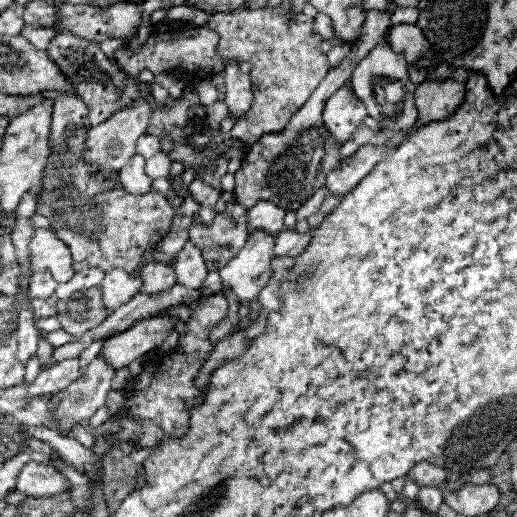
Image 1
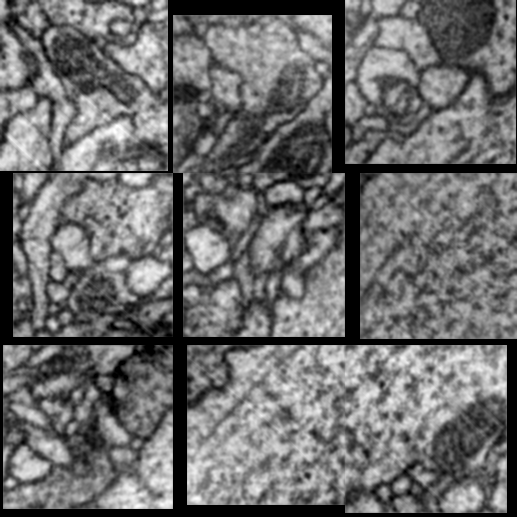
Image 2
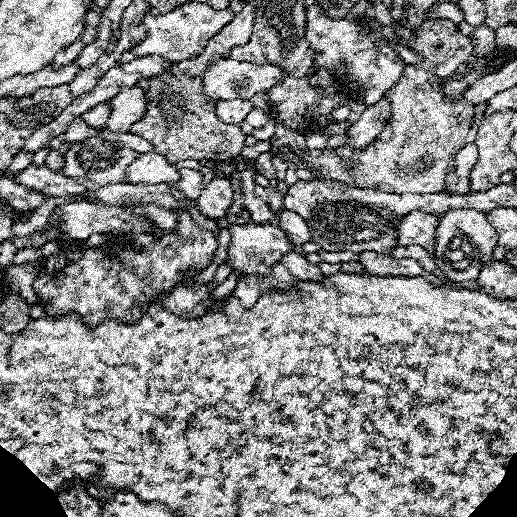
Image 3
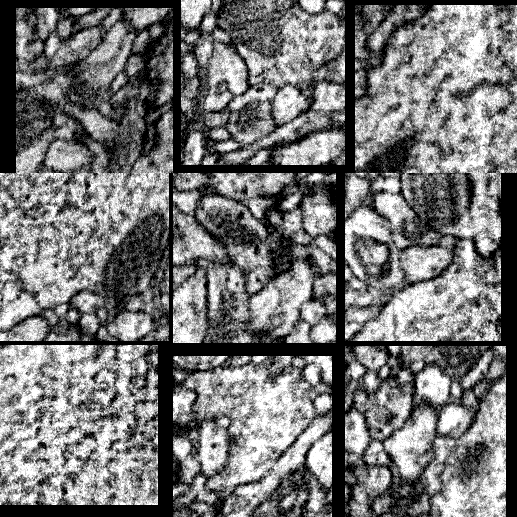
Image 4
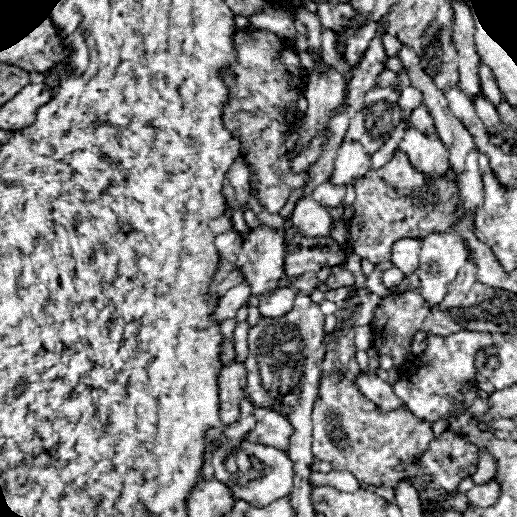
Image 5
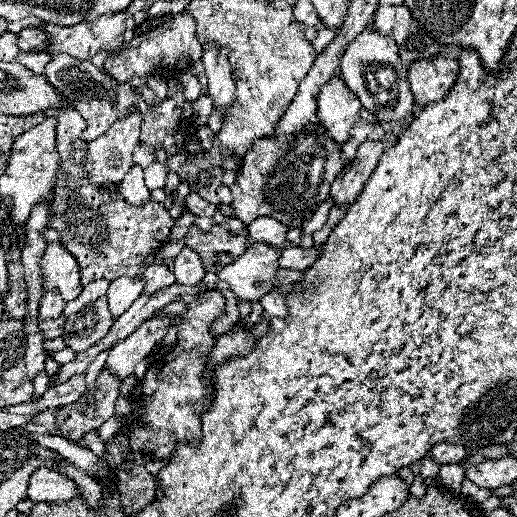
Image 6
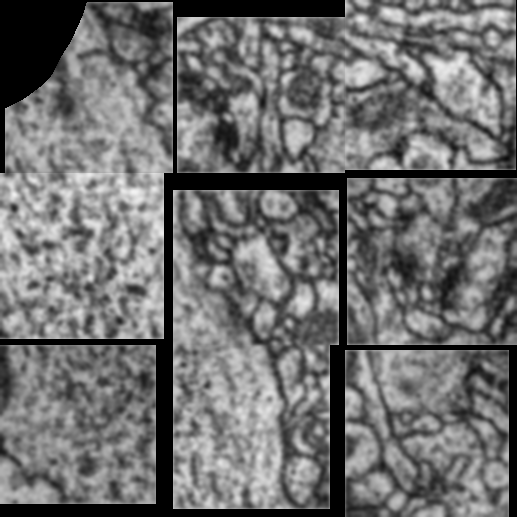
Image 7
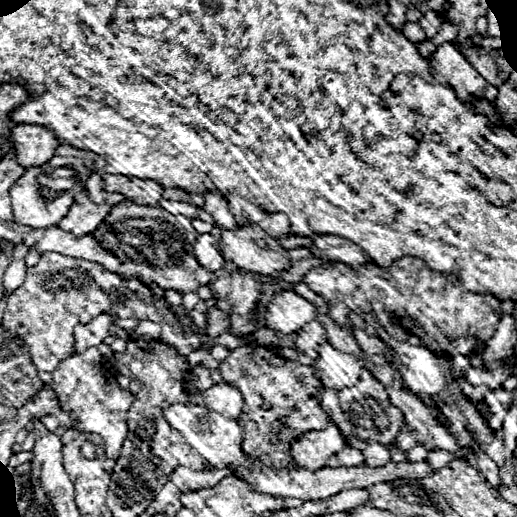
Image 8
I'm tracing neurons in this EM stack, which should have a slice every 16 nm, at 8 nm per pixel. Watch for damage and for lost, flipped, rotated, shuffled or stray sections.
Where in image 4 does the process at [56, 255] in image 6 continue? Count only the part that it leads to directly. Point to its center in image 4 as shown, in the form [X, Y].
[225, 64]

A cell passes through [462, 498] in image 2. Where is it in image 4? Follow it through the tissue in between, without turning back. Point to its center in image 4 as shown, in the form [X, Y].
[129, 326]

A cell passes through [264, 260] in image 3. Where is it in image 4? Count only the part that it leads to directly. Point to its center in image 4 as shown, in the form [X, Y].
[408, 451]

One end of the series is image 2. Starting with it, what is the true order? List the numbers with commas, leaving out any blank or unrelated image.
2, 8, 5, 3, 7, 6, 1, 4

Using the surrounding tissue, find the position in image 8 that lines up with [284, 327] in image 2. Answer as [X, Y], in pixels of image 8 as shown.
[316, 221]

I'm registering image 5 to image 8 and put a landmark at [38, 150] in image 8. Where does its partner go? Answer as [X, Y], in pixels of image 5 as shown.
[213, 497]

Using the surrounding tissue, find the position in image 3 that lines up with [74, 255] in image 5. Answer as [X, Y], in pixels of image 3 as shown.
[290, 438]

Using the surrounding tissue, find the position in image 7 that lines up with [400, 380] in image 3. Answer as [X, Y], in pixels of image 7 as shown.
[177, 415]

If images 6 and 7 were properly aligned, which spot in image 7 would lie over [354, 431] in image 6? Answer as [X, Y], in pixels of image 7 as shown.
[54, 244]

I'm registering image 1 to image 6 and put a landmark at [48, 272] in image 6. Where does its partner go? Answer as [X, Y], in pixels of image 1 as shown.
[39, 253]

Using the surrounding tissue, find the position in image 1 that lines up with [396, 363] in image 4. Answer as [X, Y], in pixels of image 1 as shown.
[230, 199]

